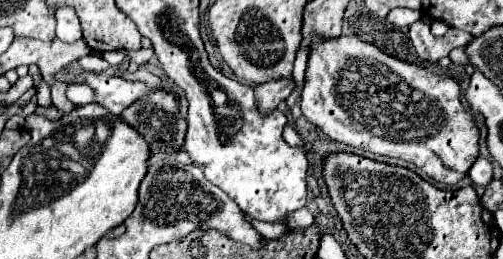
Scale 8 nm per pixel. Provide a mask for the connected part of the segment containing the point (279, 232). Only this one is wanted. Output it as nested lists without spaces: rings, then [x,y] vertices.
[[[246,215],[246,219],[254,225],[254,229],[266,237],[266,239],[280,239],[282,235],[286,235],[290,231],[290,227],[284,227],[284,225],[278,225],[278,223],[260,223],[260,221],[252,221],[252,217]]]

